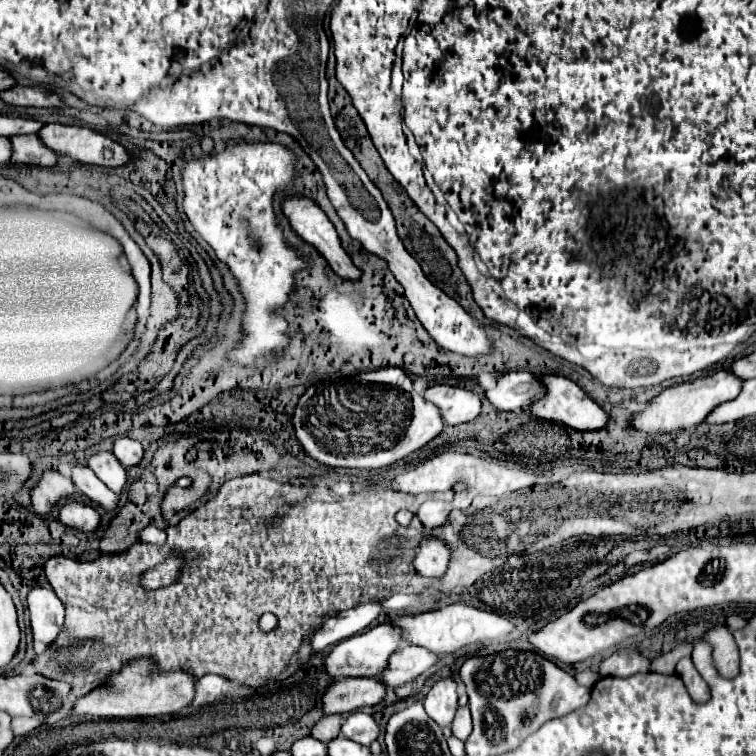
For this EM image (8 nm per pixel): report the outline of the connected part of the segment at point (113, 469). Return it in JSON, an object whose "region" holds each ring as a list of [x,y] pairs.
{"region":[[[97,452],[87,458],[87,466],[95,472],[95,476],[115,494],[121,492],[121,488],[127,482],[125,468],[119,464],[119,460],[111,452]]]}

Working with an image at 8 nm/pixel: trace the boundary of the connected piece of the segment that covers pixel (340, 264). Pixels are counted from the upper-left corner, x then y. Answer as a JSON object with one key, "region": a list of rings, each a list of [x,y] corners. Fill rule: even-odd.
{"region":[[[295,196],[283,204],[283,212],[289,218],[293,230],[327,258],[335,274],[351,282],[357,282],[361,278],[361,270],[355,268],[349,254],[341,248],[333,224],[315,202],[303,196]]]}

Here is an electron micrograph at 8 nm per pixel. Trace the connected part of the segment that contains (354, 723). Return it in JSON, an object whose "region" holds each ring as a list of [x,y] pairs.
{"region":[[[353,712],[353,714],[349,714],[349,718],[343,722],[341,732],[349,740],[359,742],[363,746],[371,746],[371,742],[375,742],[379,738],[379,726],[377,726],[377,722],[369,714],[365,714],[365,712]]]}

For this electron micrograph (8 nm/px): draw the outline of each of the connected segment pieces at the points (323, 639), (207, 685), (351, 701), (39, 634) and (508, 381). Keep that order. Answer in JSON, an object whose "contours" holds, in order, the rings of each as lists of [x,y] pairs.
{"contours":[[[[367,602],[367,604],[359,604],[351,610],[339,612],[337,616],[329,618],[323,628],[311,638],[311,646],[315,650],[323,650],[327,646],[335,646],[339,642],[343,642],[345,638],[351,638],[359,632],[363,632],[365,628],[369,628],[369,624],[385,610],[383,602]]],[[[205,674],[199,678],[197,682],[197,694],[193,700],[193,706],[203,706],[203,704],[211,704],[215,702],[215,698],[225,696],[225,686],[229,684],[229,680],[225,676],[217,676],[217,674]]],[[[379,678],[335,680],[323,696],[325,714],[345,714],[383,702],[387,686]]],[[[31,588],[27,594],[27,610],[31,620],[33,642],[37,646],[51,644],[63,626],[63,602],[53,590]]],[[[509,372],[497,380],[493,390],[487,390],[487,400],[505,412],[529,412],[533,402],[545,398],[543,382],[531,372]]]]}

